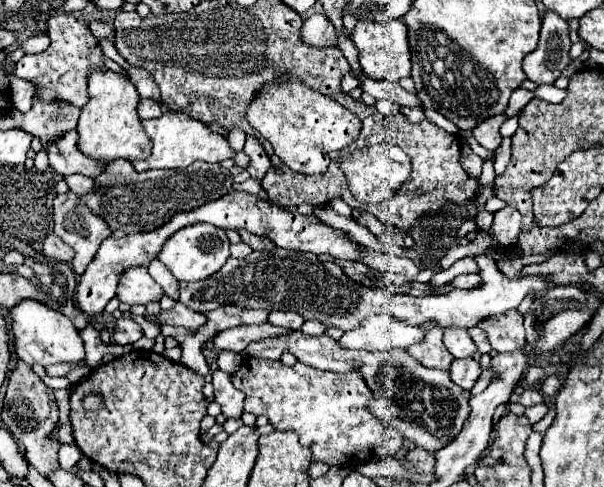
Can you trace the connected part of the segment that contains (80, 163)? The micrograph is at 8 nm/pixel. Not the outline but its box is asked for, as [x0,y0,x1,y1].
[44,130,102,178]

